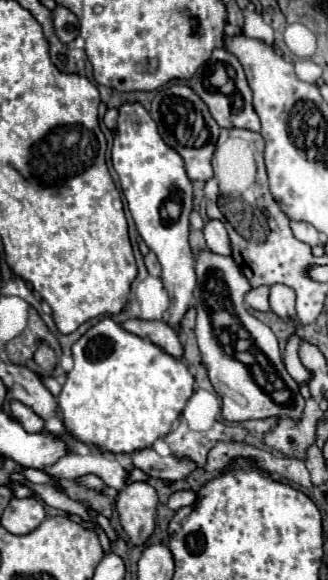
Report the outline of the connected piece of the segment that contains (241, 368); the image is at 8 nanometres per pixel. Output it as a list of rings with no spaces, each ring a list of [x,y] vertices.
[[[203,249],[195,261],[197,287],[195,335],[203,361],[209,369],[209,379],[223,401],[225,421],[247,421],[263,417],[291,417],[299,419],[305,407],[295,379],[285,371],[279,355],[275,333],[255,319],[245,307],[249,281],[237,269],[231,257],[215,255]]]

